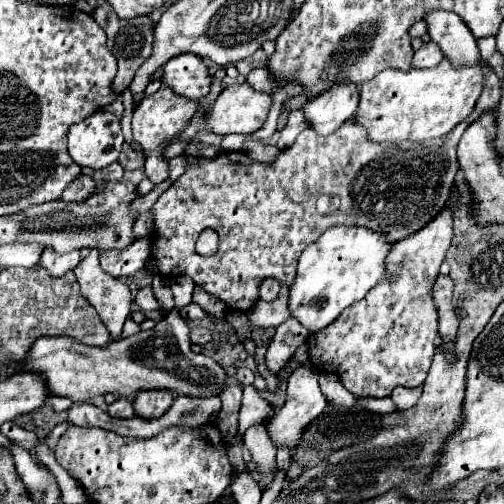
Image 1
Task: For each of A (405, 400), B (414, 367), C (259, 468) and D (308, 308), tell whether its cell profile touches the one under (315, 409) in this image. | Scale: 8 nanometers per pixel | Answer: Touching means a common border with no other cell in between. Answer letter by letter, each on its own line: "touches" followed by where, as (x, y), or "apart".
A: apart
B: touches (315, 366)
C: touches (269, 436)
D: apart

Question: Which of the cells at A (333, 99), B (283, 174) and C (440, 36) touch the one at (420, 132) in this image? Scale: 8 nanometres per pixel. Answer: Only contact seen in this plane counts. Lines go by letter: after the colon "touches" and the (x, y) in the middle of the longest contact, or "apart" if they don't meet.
A: touches (358, 104)
B: touches (430, 139)
C: touches (460, 66)

